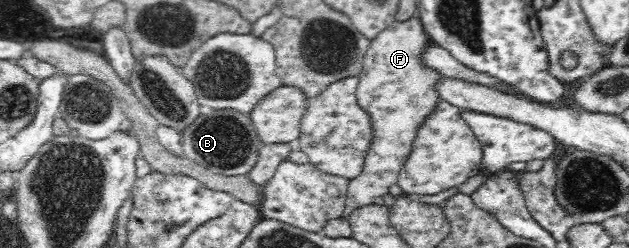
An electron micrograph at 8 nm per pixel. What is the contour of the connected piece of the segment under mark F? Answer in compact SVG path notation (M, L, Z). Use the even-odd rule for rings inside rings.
M416 16L407 22L393 22L366 50L363 70L358 74L356 100L369 114L374 134L361 174L348 179L346 205L342 212L344 219L357 208L373 204L375 198L387 194L393 184L398 184L399 171L411 152L421 122L436 110L441 100L436 85L442 74L421 62L421 54L430 43Z

